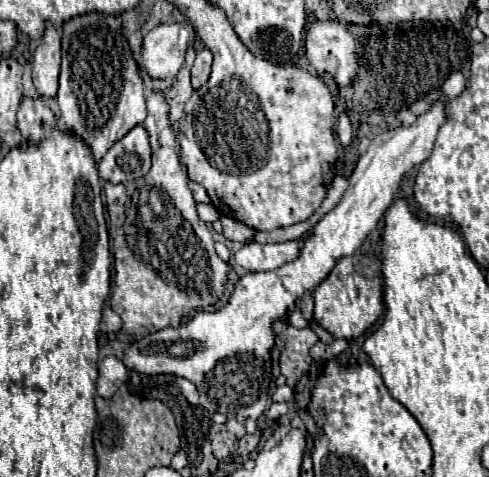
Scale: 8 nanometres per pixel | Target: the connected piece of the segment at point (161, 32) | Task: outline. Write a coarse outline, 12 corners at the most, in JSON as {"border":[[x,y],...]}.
{"border":[[188,23],[154,27],[140,65],[152,79],[172,79],[194,43]]}

